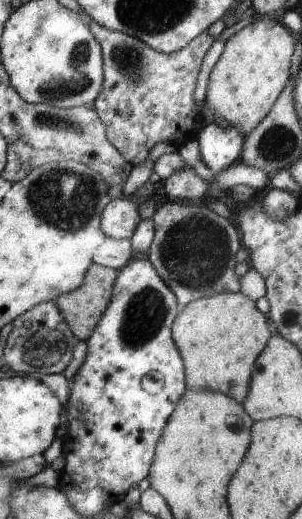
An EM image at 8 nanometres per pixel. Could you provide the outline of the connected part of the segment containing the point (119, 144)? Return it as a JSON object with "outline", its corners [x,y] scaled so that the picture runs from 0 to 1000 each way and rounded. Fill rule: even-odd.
{"outline":[[[315,39],[298,52],[338,91],[351,141],[344,175],[305,202],[351,237],[371,279],[421,310],[437,320],[470,318],[533,272],[563,272],[589,287],[636,268],[656,270],[675,249],[675,225],[649,206],[646,177],[712,66],[675,60],[606,94],[556,104],[513,98],[457,71],[358,58]]]}

